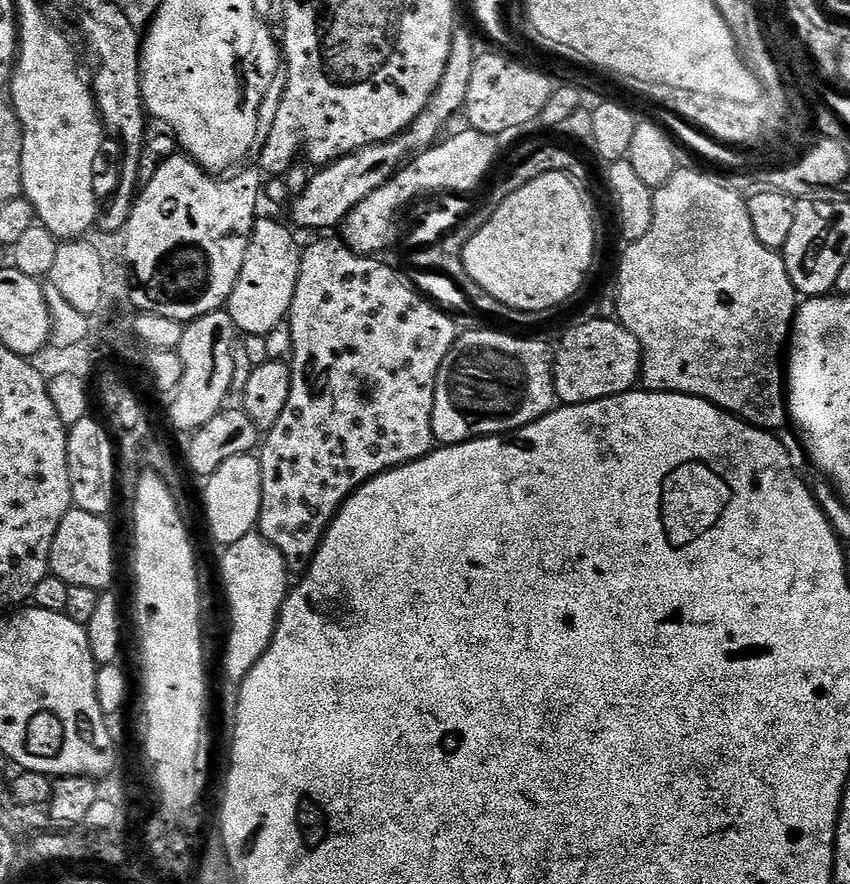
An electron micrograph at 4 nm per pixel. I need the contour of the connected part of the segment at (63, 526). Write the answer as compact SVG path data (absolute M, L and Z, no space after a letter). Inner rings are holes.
M73 507L67 512L54 534L51 575L62 578L69 586L86 586L97 590L108 590L112 584L112 567L116 560L112 557L112 528L102 516L86 514Z

